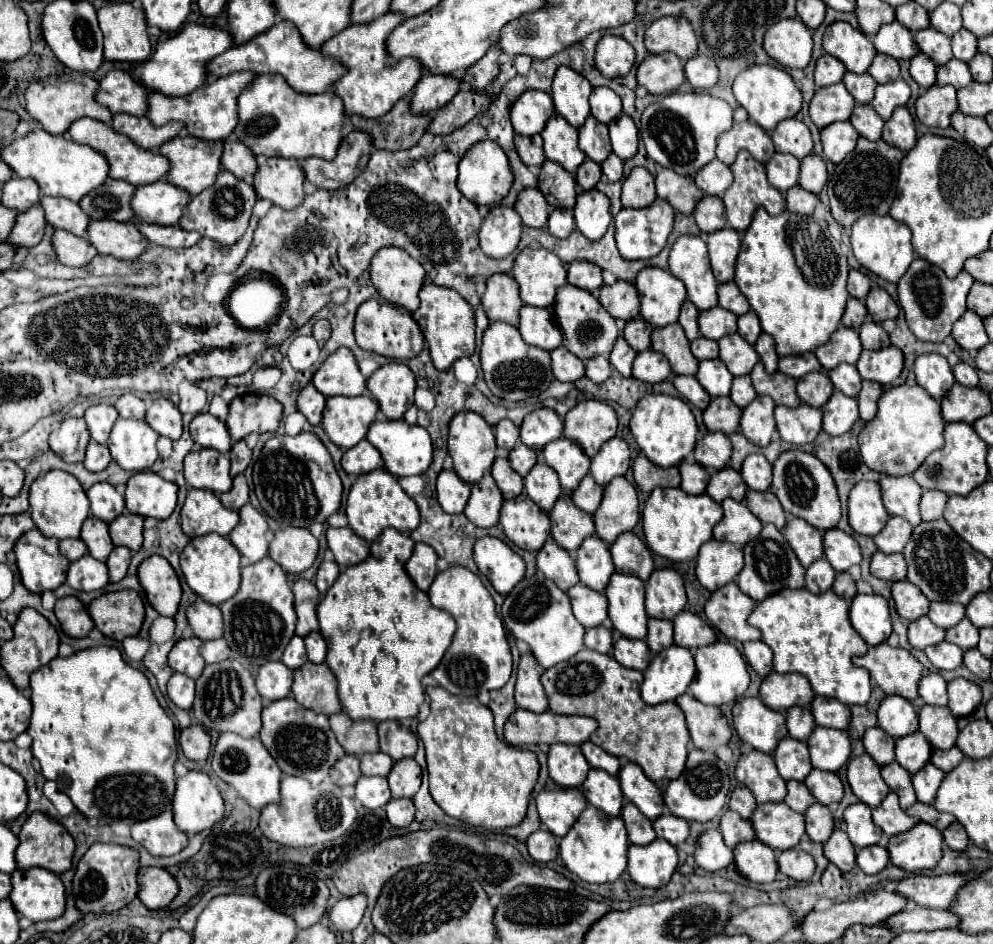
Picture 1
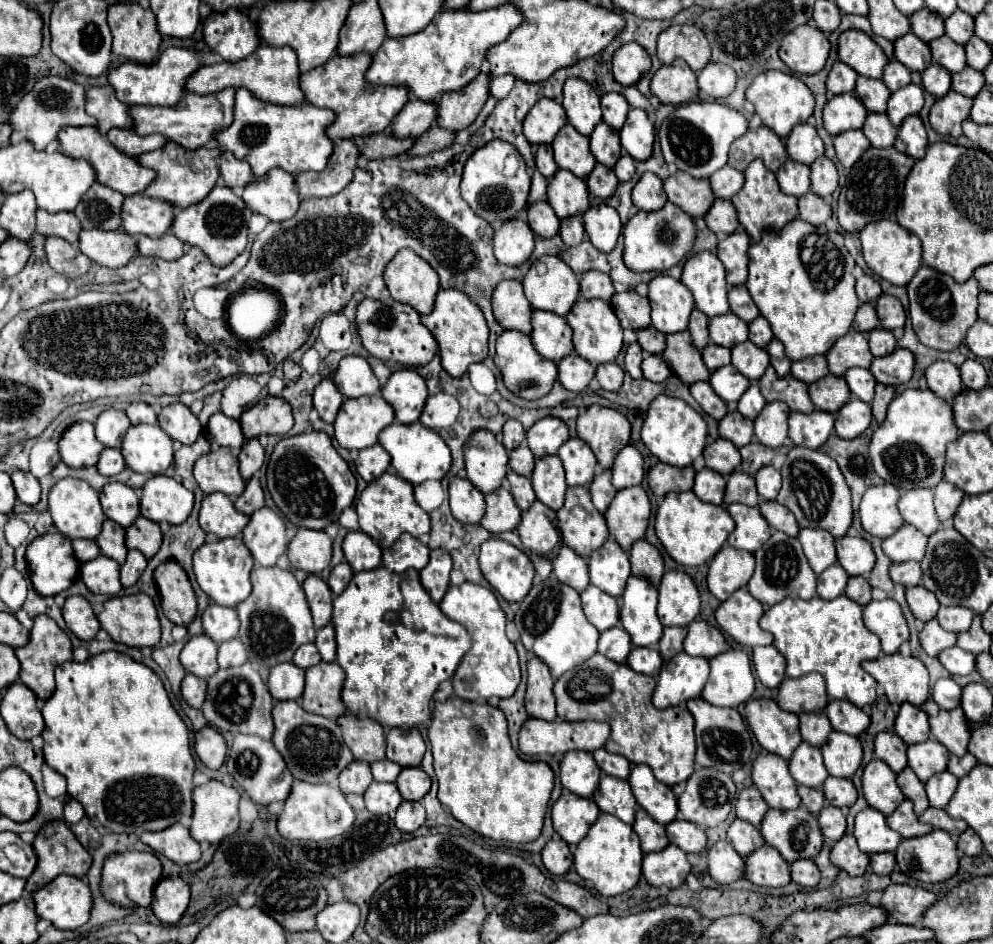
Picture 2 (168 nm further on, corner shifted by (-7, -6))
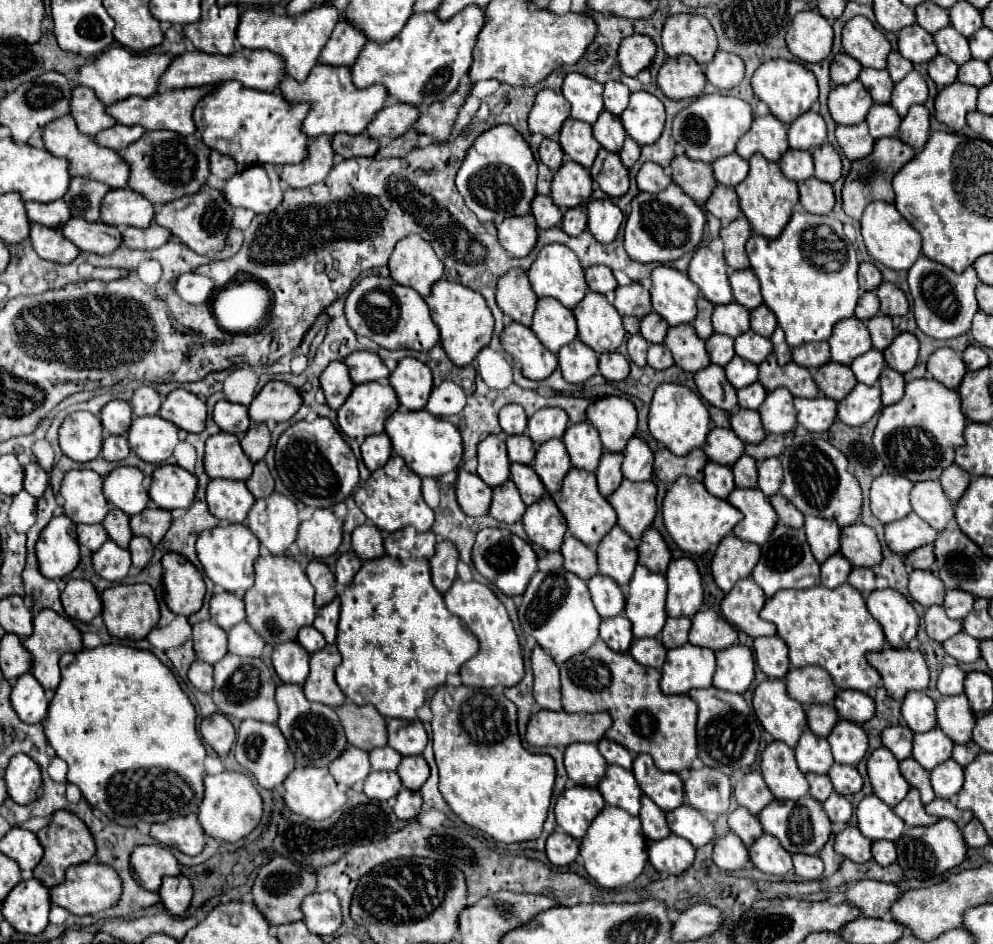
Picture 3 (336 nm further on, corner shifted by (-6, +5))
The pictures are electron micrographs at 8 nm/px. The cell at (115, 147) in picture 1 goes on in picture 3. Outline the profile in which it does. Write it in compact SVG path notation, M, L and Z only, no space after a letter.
M59 117L51 123L47 123L47 127L43 127L43 143L45 149L55 155L55 157L65 157L69 161L69 175L71 177L85 177L85 179L93 179L99 183L105 183L111 189L117 187L127 187L127 179L129 179L129 165L123 163L121 155L115 151L107 151L105 147L97 145L93 141L93 137L87 137L83 133L77 131L77 125L73 121L73 117Z

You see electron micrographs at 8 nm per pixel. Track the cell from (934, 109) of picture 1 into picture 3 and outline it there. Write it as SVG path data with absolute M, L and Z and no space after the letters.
M955 81L953 85L947 85L939 91L935 99L935 117L953 131L961 131L967 125L965 115L969 111L975 111L975 103L977 87Z

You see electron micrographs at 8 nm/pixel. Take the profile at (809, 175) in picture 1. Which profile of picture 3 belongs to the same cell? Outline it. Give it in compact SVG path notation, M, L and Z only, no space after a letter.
M825 143L817 149L813 149L813 161L815 161L817 179L823 179L825 183L835 183L841 177L843 165L841 165L841 157L833 145Z

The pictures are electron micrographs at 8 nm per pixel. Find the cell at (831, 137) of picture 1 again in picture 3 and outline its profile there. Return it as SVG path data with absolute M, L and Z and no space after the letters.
M859 123L859 125L851 125L851 127L839 125L835 131L835 137L839 141L841 151L851 161L863 159L863 157L871 155L871 151L873 151L875 139L871 139L871 135L867 131L867 123Z

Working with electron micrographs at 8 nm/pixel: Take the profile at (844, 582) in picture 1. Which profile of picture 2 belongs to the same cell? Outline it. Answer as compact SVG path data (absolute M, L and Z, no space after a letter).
M850 576L848 586L846 586L846 596L858 602L860 606L870 602L870 584L864 576Z

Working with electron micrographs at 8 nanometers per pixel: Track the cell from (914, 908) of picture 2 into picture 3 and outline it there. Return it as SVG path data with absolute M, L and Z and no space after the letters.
M861 879L845 889L845 903L857 907L865 917L889 917L889 907L901 895L901 889L891 883Z

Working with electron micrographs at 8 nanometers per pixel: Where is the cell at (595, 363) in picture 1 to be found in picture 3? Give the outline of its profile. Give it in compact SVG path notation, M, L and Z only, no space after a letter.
M617 351L603 353L603 355L599 355L599 371L607 381L617 383L629 375L629 361Z

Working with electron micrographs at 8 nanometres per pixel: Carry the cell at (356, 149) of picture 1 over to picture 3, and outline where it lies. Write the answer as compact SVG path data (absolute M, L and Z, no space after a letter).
M323 135L319 139L309 139L307 143L307 159L297 165L281 167L281 181L285 181L291 189L303 189L315 185L327 177L333 167L333 149L331 137Z

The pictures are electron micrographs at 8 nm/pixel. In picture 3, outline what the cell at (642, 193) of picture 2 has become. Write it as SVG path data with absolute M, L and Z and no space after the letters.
M643 163L637 173L637 185L641 191L647 191L647 193L659 193L669 183L671 183L671 177L657 163Z

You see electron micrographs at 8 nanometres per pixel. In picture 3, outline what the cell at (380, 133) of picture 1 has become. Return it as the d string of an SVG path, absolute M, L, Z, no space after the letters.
M359 133L359 135L333 135L333 151L343 157L373 157L379 149L379 143L373 141L369 135Z

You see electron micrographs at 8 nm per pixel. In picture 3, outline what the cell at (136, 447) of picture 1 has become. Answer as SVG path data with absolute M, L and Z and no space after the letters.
M145 415L137 417L127 433L131 451L147 463L163 463L173 455L177 439L177 427L159 417L159 415Z

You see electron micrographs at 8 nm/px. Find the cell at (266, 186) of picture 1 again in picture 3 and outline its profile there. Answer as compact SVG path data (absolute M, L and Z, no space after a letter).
M253 165L225 181L223 197L233 207L271 213L283 199L281 179L273 165Z

